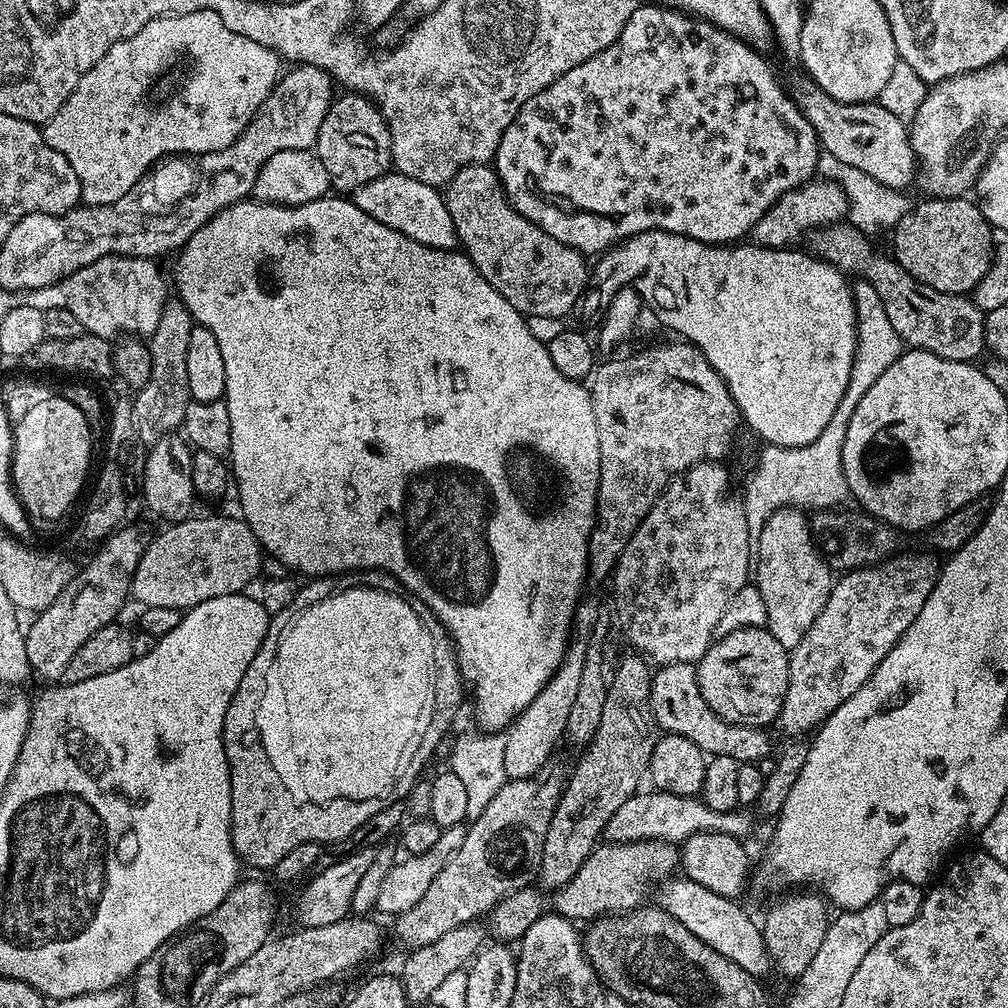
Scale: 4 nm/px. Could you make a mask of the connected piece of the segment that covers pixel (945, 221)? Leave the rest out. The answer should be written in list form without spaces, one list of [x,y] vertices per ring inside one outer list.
[[[968,198],[921,199],[898,222],[892,236],[891,255],[918,282],[955,296],[971,293],[986,278],[992,265],[994,229]]]

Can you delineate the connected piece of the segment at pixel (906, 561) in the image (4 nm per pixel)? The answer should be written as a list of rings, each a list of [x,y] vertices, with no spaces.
[[[897,551],[888,557],[887,560],[880,564],[873,564],[870,568],[858,568],[848,570],[843,573],[844,576],[835,581],[832,586],[832,592],[828,596],[826,606],[822,606],[822,614],[818,614],[818,618],[814,622],[814,626],[810,626],[810,630],[806,630],[806,634],[802,638],[802,642],[798,642],[796,648],[791,649],[788,658],[788,689],[786,690],[786,698],[782,702],[782,710],[780,716],[777,717],[775,727],[781,728],[785,732],[785,737],[800,738],[805,734],[811,733],[824,723],[826,717],[834,710],[838,710],[838,706],[842,706],[842,702],[846,702],[846,698],[850,698],[850,694],[854,694],[854,690],[858,690],[872,676],[872,672],[882,662],[882,658],[886,658],[886,654],[896,643],[902,638],[902,634],[906,634],[906,630],[910,626],[910,622],[914,622],[914,618],[918,618],[918,614],[922,610],[922,606],[926,606],[926,598],[930,598],[930,590],[934,590],[936,585],[936,577],[939,576],[942,567],[941,561],[931,551],[928,552],[903,552]]]

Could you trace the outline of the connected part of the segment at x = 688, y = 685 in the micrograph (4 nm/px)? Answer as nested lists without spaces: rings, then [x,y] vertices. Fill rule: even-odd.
[[[672,663],[659,667],[651,682],[651,708],[656,725],[663,733],[684,736],[708,756],[732,757],[740,763],[759,763],[770,752],[770,738],[763,728],[726,723],[710,709],[698,686],[696,667],[690,663]]]

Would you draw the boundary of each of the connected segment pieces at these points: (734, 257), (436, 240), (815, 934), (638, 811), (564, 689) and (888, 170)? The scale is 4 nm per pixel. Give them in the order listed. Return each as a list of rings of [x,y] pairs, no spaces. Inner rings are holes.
[[[640,232],[636,236],[629,236],[627,240],[612,245],[607,252],[599,257],[594,264],[594,276],[600,279],[602,287],[608,294],[615,293],[617,288],[630,287],[639,294],[641,301],[650,303],[656,307],[656,316],[672,332],[677,332],[677,337],[683,338],[687,343],[695,344],[700,353],[708,359],[710,366],[718,370],[718,374],[726,382],[728,393],[734,398],[740,415],[745,425],[749,424],[758,435],[764,439],[763,443],[778,448],[801,448],[822,430],[834,418],[834,410],[842,402],[842,394],[846,394],[846,386],[850,382],[850,370],[852,359],[856,353],[856,297],[853,285],[849,277],[835,268],[833,264],[827,264],[819,256],[813,256],[811,251],[795,252],[795,247],[765,248],[755,242],[737,243],[735,246],[721,246],[719,244],[704,244],[689,236],[679,236],[673,232]]]
[[[390,170],[353,191],[352,201],[364,213],[370,214],[376,222],[406,234],[412,241],[448,251],[455,251],[459,247],[457,231],[454,230],[450,212],[446,210],[441,191],[419,182],[416,178],[409,178],[401,172]]]
[[[812,890],[789,892],[792,892],[789,896],[784,896],[769,906],[768,913],[765,914],[764,920],[762,919],[762,929],[765,946],[768,948],[775,971],[780,971],[784,976],[798,978],[804,973],[806,966],[810,966],[814,954],[818,954],[822,938],[826,938],[826,930],[830,923],[829,905],[823,895]]]
[[[649,790],[631,796],[608,819],[606,836],[609,841],[620,843],[638,843],[640,840],[667,840],[669,843],[681,843],[697,832],[714,832],[745,839],[754,828],[753,812],[748,808],[735,808],[730,811],[713,810],[699,797],[673,795],[672,793]]]
[[[583,639],[571,641],[555,674],[533,702],[530,702],[530,706],[512,722],[505,735],[504,768],[507,779],[526,780],[535,777],[539,773],[537,771],[547,762],[556,743],[565,737],[568,715],[579,689],[586,648]]]
[[[811,78],[803,79],[796,84],[794,99],[800,107],[800,113],[807,118],[810,126],[814,126],[816,139],[820,141],[823,151],[834,154],[838,162],[846,162],[854,166],[854,170],[862,170],[862,174],[870,174],[870,178],[891,188],[907,189],[907,184],[917,179],[918,161],[905,121],[890,114],[879,102],[838,102],[830,98],[830,94],[826,94],[826,90],[819,88]]]

